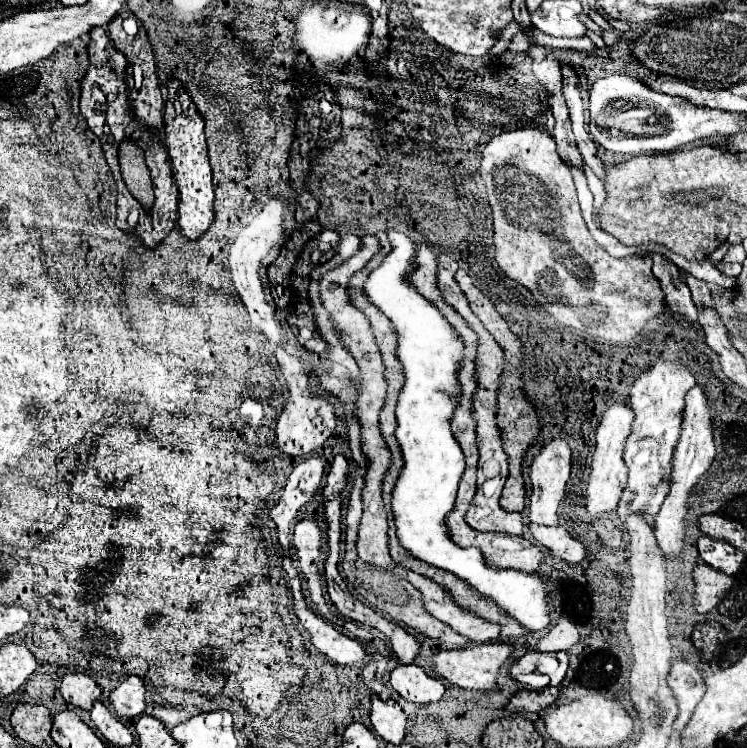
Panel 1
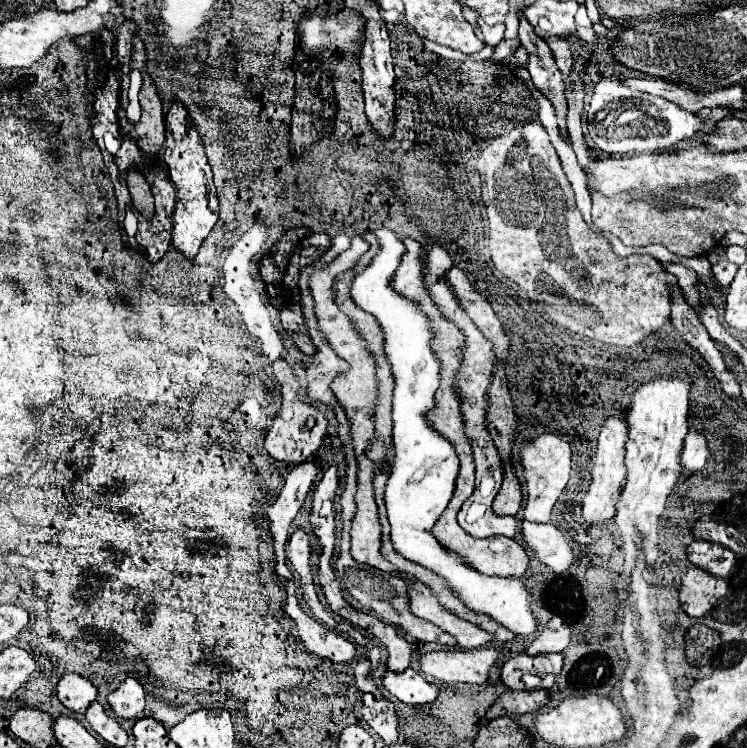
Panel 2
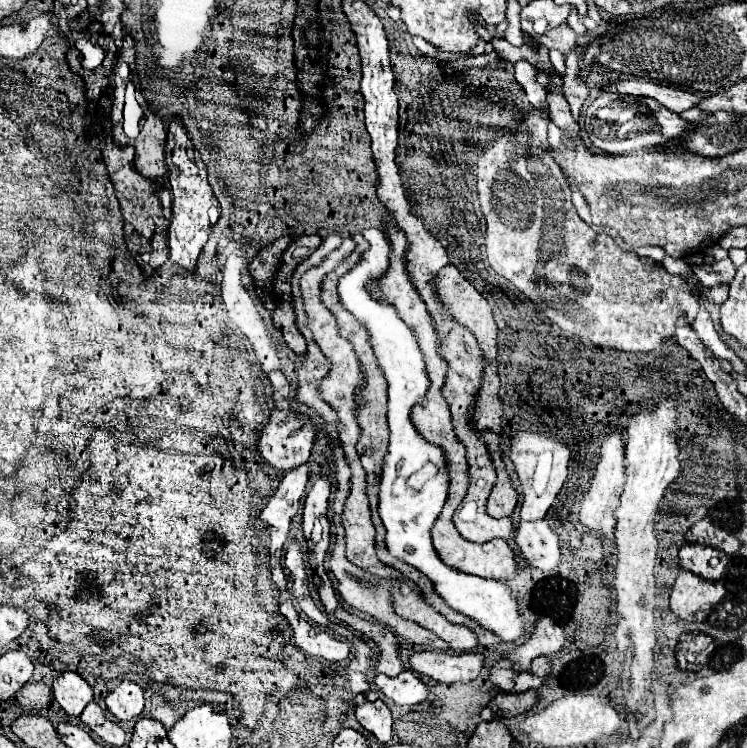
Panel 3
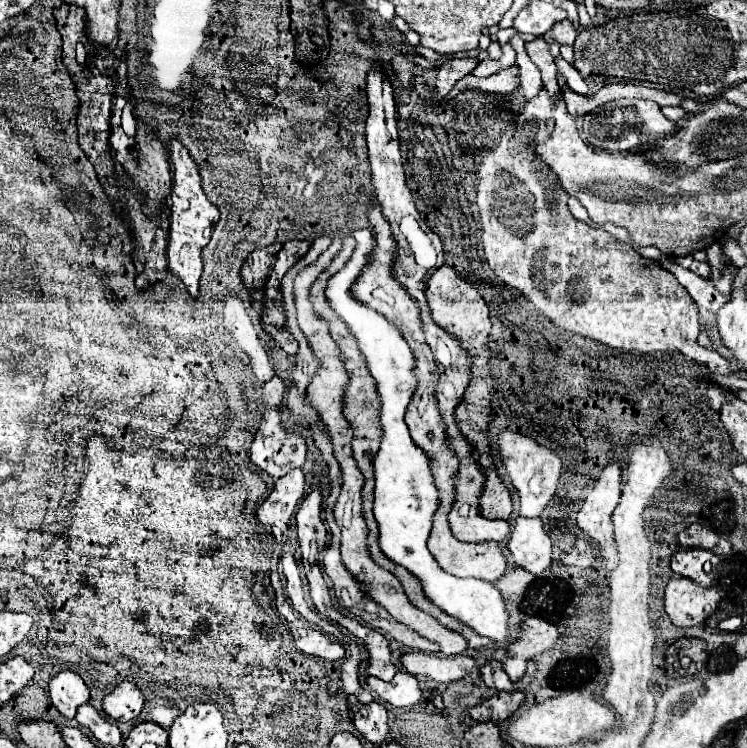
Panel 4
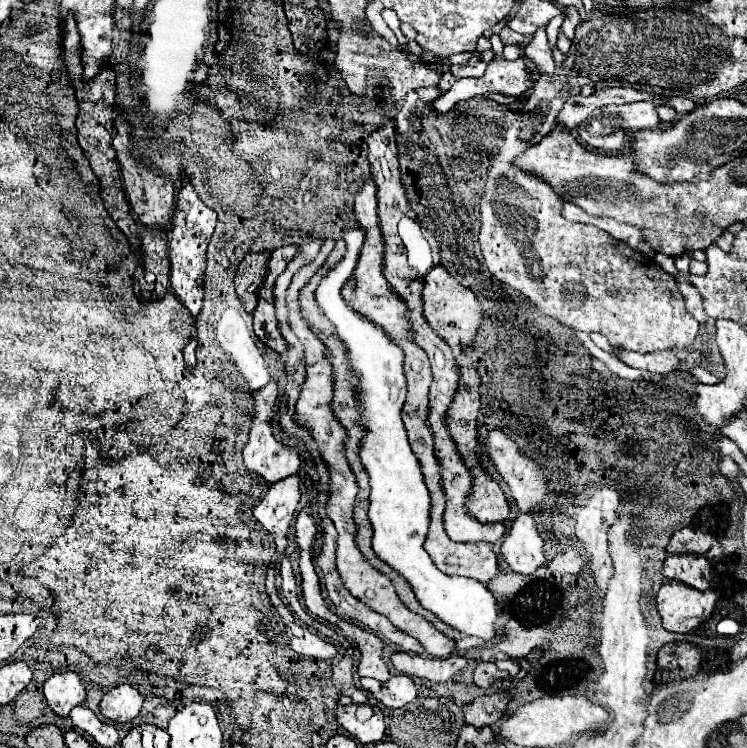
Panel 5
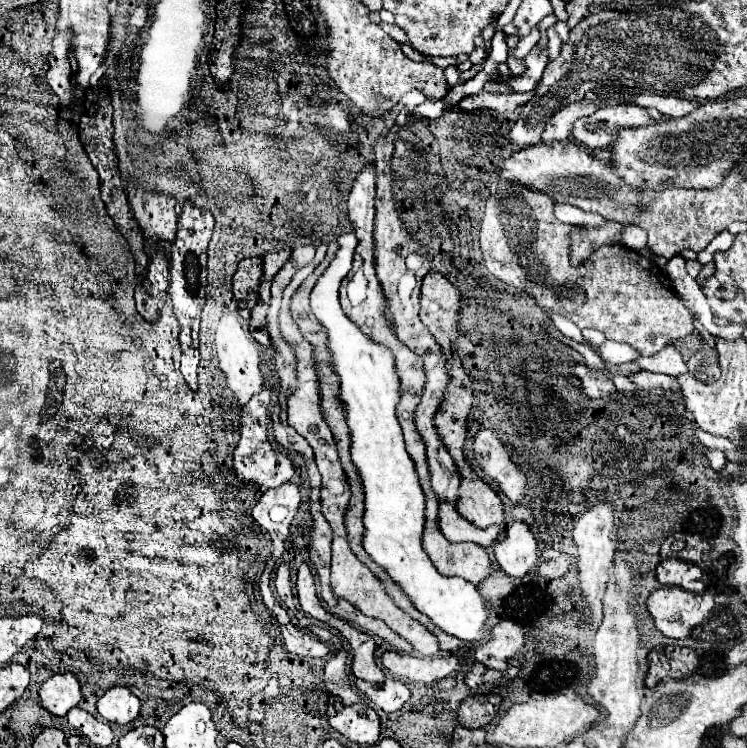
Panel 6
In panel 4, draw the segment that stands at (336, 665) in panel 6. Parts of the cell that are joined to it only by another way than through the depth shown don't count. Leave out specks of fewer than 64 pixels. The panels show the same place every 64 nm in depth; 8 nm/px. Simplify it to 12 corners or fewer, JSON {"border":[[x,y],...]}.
{"border":[[358,650],[348,652],[340,664],[342,690],[368,704],[372,694],[362,688],[358,676]]}

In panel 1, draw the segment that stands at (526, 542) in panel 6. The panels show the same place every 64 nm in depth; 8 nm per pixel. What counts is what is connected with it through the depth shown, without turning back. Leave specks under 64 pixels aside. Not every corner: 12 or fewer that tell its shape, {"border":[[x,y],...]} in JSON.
{"border":[[528,524],[534,544],[556,560],[578,564],[586,558],[562,526]]}

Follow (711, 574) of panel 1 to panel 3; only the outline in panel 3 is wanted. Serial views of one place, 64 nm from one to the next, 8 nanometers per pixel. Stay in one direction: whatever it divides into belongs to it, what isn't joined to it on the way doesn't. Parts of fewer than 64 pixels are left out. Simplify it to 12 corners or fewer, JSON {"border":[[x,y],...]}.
{"border":[[680,572],[670,610],[686,622],[704,622],[724,598],[720,582]]}

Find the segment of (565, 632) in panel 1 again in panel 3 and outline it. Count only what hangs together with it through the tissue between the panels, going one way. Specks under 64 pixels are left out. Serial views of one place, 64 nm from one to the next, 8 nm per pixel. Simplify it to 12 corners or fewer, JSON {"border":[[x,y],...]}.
{"border":[[550,616],[538,618],[530,638],[506,654],[514,672],[536,656],[552,656],[564,630]]}

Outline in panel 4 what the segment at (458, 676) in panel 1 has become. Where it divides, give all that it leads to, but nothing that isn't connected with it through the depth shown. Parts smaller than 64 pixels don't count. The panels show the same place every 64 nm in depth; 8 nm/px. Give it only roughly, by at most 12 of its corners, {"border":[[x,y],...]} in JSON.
{"border":[[404,652],[400,662],[412,676],[454,682],[470,674],[476,660]]}

